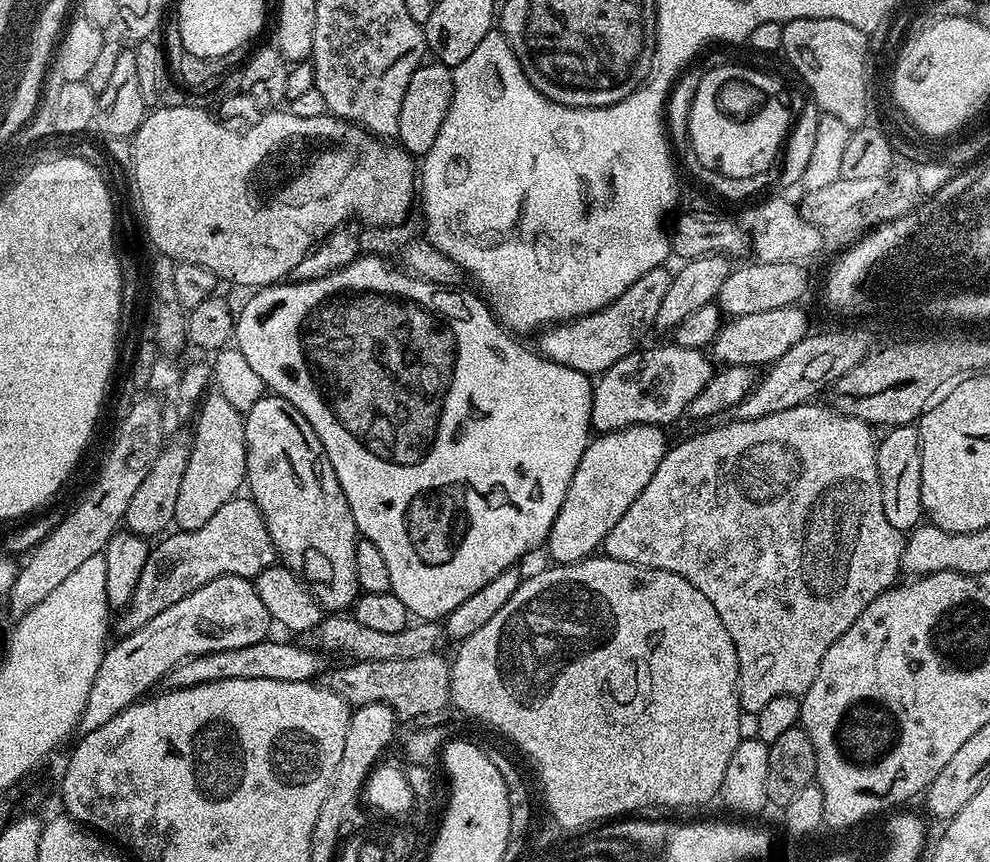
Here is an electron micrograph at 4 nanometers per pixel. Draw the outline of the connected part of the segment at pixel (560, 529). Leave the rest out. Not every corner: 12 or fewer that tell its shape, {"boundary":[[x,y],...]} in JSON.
{"boundary":[[658,424],[589,439],[546,541],[586,560],[646,490]]}

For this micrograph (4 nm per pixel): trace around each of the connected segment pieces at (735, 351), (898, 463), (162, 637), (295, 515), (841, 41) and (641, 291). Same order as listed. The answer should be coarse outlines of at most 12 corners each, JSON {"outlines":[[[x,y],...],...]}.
{"outlines":[[[800,306],[729,319],[710,345],[724,366],[767,366],[809,331]],[[920,430],[879,437],[882,510],[907,534],[924,516]],[[219,576],[105,651],[80,715],[106,726],[191,656],[269,639],[246,576]],[[286,398],[242,419],[246,488],[279,563],[351,609],[356,523]],[[838,18],[784,25],[782,56],[823,114],[865,127],[869,37]],[[673,273],[642,274],[602,310],[543,329],[540,355],[605,372],[653,331]]]}

